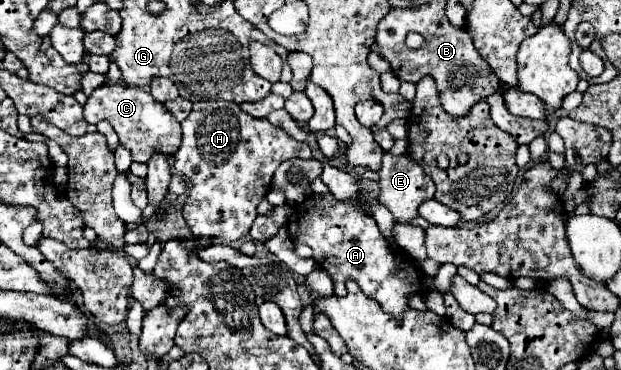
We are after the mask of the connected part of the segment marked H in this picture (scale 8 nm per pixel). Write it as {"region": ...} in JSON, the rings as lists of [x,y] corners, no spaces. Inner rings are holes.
{"region":[[[231,101],[195,103],[181,127],[183,141],[173,155],[173,167],[191,185],[183,215],[197,237],[197,247],[209,245],[209,237],[221,237],[225,241],[245,237],[257,217],[259,201],[269,191],[275,169],[293,157],[313,157],[307,143],[295,141],[267,119],[251,117]]]}

